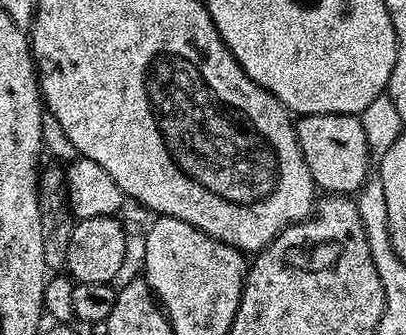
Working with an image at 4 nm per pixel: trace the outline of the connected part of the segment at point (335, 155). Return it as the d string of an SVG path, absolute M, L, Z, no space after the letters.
M307 122L297 132L299 149L307 173L316 189L327 194L355 194L368 179L367 155L369 150L360 125L355 122Z

